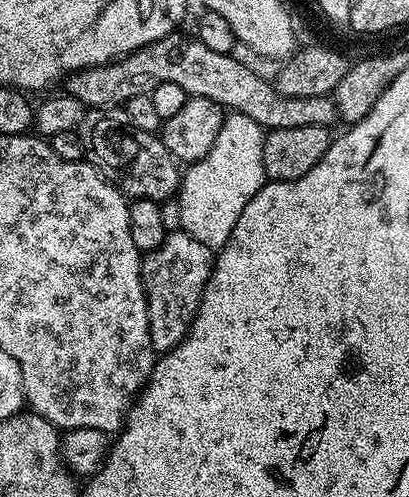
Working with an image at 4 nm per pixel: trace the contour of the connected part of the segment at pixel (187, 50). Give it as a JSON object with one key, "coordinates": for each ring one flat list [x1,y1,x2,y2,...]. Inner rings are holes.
{"coordinates":[[180,31,172,32,169,36,159,38,139,50,135,50,127,57,109,61,108,64,100,64,94,68,84,68,81,72,74,72,64,81,64,91,70,96,79,98,89,108,115,108,124,106,128,100,136,96,148,96,163,82,175,82,180,86,186,97,198,96,207,98,211,102,221,105,222,109,241,112,245,116,260,124,262,129,286,128,287,126,323,126,329,128,333,123,338,123,337,103,332,95,312,96,311,98,291,98,280,96,276,87,269,84,261,76,256,76,245,64,240,64,233,54,215,54,208,46,203,46,192,35,181,36]]}

